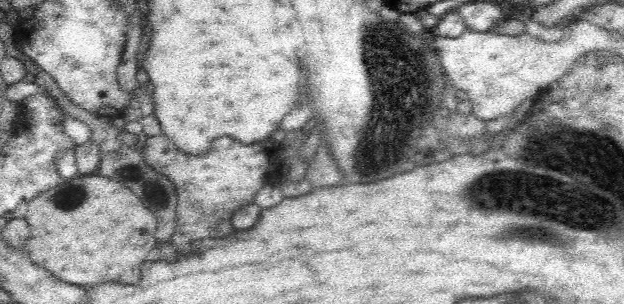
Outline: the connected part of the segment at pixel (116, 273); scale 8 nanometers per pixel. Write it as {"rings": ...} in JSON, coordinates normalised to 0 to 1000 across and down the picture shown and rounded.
{"rings":[[[155,572],[123,576],[115,589],[101,592],[75,632],[61,638],[46,661],[38,720],[50,750],[50,770],[38,809],[50,859],[72,875],[101,928],[123,941],[155,941],[162,928],[220,928],[226,888],[223,875],[236,855],[239,829],[252,803],[245,776],[252,757],[248,704],[232,684],[232,671],[207,615],[189,592]]]}

